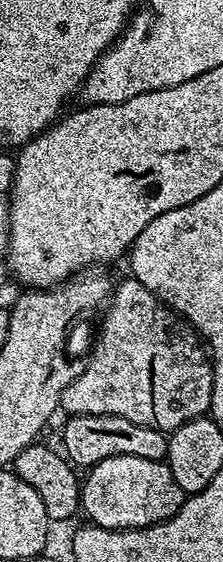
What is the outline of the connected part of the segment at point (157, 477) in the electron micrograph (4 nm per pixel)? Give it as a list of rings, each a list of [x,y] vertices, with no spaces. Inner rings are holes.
[[[114,455],[91,466],[87,473],[80,487],[80,509],[91,524],[104,529],[144,529],[162,523],[179,511],[186,496],[164,461]]]

